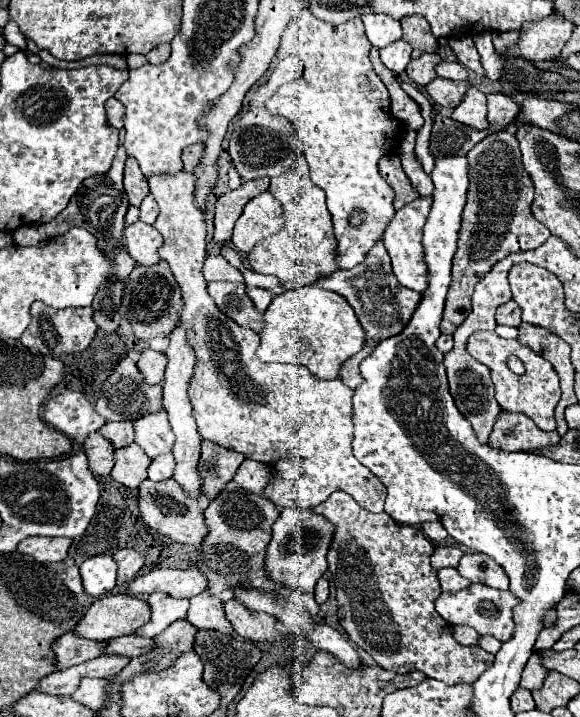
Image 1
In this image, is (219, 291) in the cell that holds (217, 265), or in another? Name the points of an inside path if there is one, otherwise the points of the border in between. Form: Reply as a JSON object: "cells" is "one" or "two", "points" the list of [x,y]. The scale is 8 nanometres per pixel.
{"cells":"two","points":[[208,283],[214,281],[227,281],[236,283],[244,282]]}

